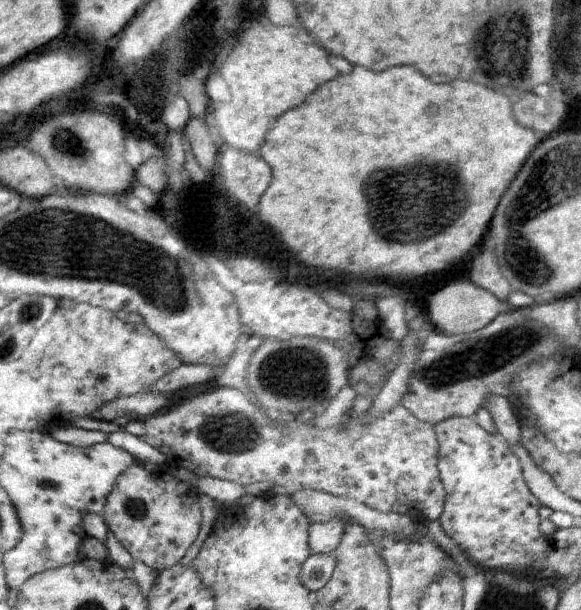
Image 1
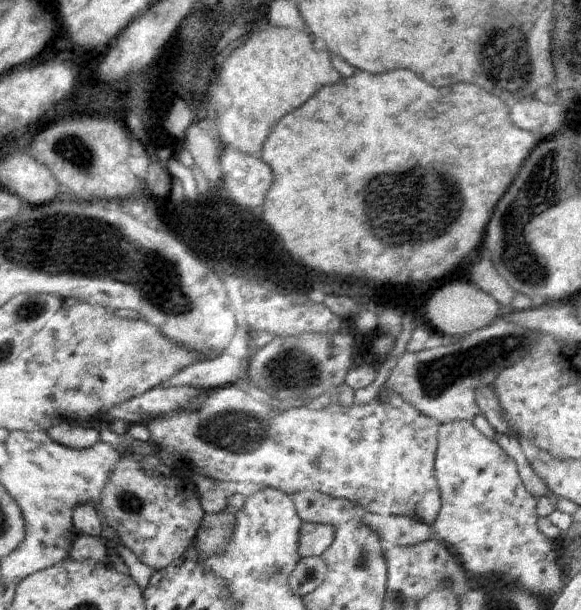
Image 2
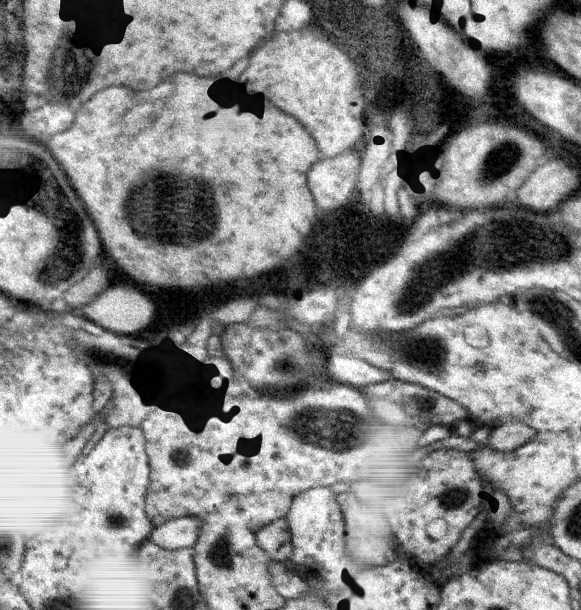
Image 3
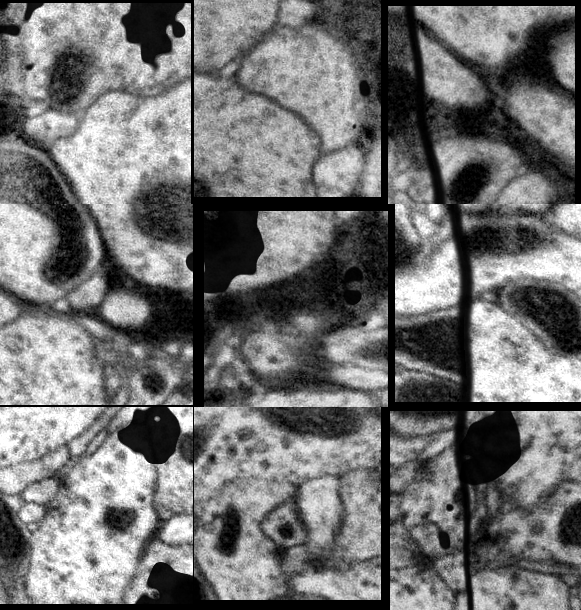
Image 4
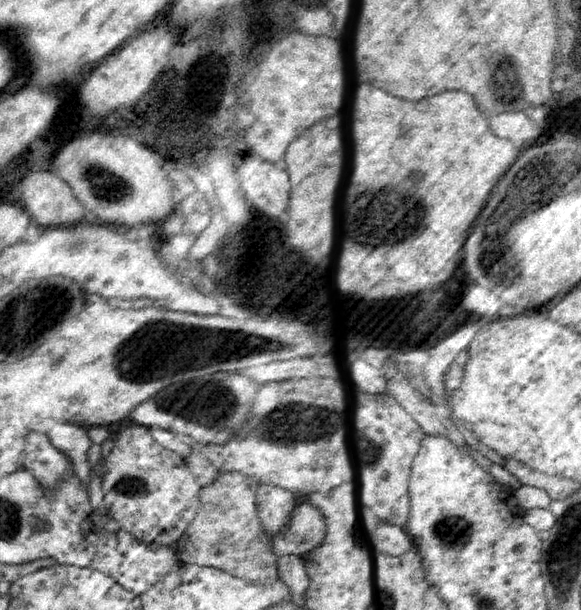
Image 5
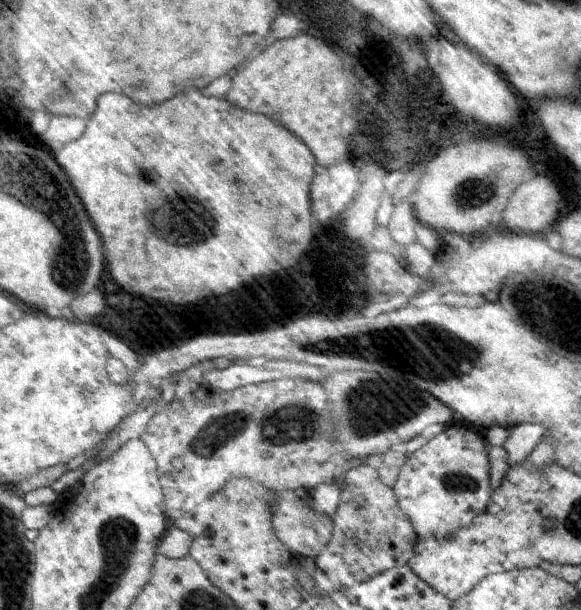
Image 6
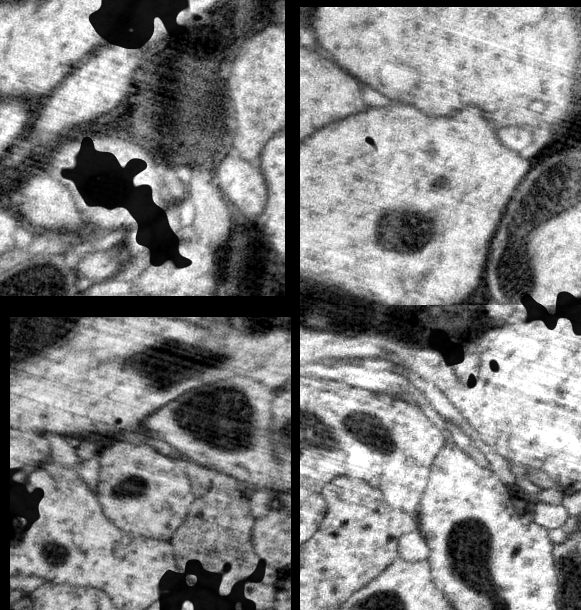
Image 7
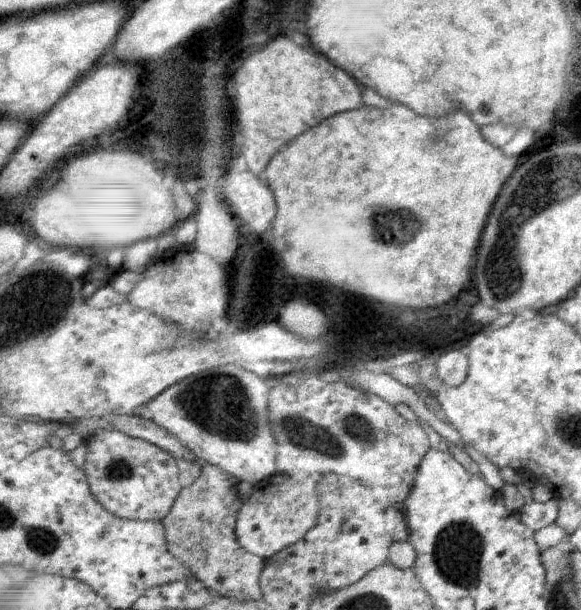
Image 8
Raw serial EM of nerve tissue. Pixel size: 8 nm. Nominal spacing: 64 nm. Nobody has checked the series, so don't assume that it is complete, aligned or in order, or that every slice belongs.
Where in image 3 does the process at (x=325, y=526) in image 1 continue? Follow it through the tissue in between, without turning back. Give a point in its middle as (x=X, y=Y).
(x=273, y=538)

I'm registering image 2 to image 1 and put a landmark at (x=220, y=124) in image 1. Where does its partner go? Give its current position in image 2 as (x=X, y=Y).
(x=220, y=124)

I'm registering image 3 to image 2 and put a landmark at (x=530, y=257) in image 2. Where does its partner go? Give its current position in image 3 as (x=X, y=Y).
(x=50, y=257)

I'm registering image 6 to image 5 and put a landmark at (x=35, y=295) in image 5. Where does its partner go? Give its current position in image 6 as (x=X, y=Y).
(x=552, y=295)

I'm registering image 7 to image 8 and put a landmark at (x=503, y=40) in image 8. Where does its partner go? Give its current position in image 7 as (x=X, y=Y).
(x=512, y=46)

